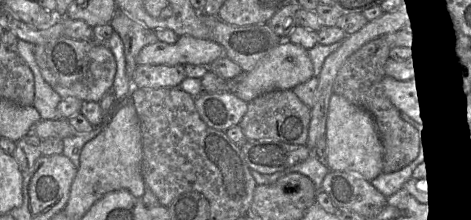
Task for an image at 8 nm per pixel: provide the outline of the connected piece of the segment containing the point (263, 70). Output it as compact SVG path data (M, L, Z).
M287 39L275 46L250 72L241 74L233 80L226 80L228 90L245 102L275 90L293 89L313 77L313 64L308 51Z

